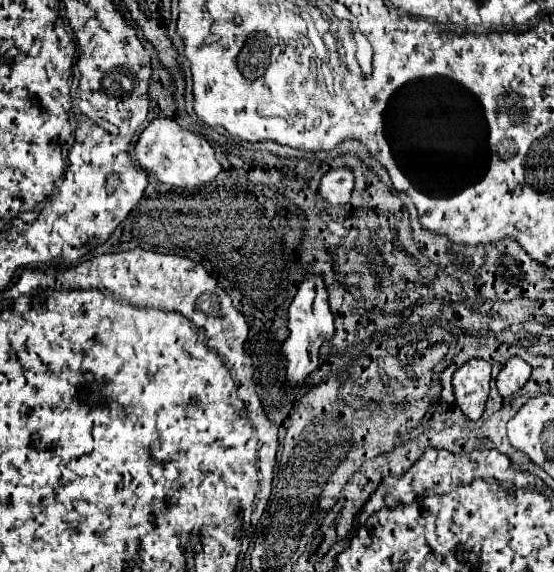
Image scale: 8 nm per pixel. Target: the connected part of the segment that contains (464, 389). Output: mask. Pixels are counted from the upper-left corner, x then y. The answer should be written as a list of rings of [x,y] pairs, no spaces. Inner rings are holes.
[[[471,360],[453,374],[455,402],[467,420],[479,420],[489,396],[491,364],[485,360]]]

